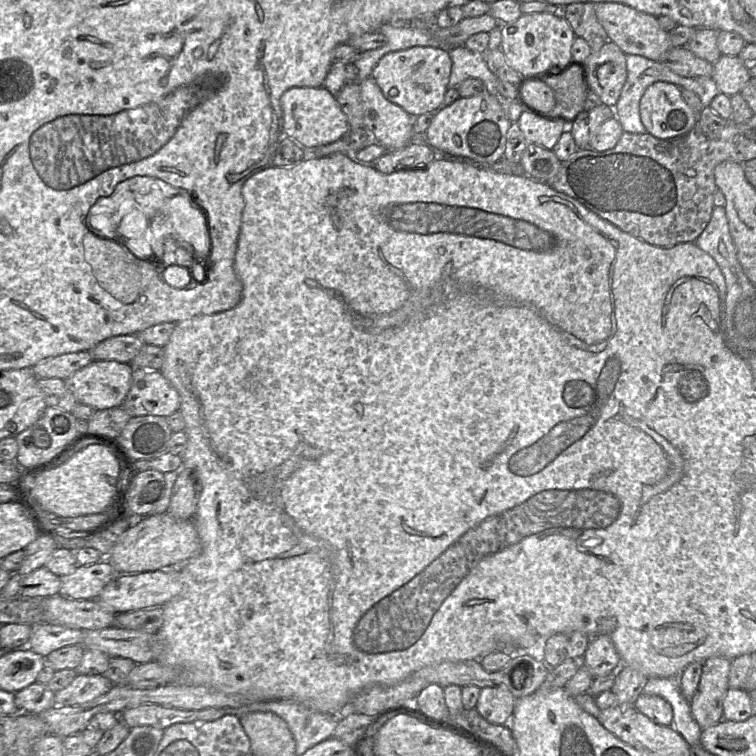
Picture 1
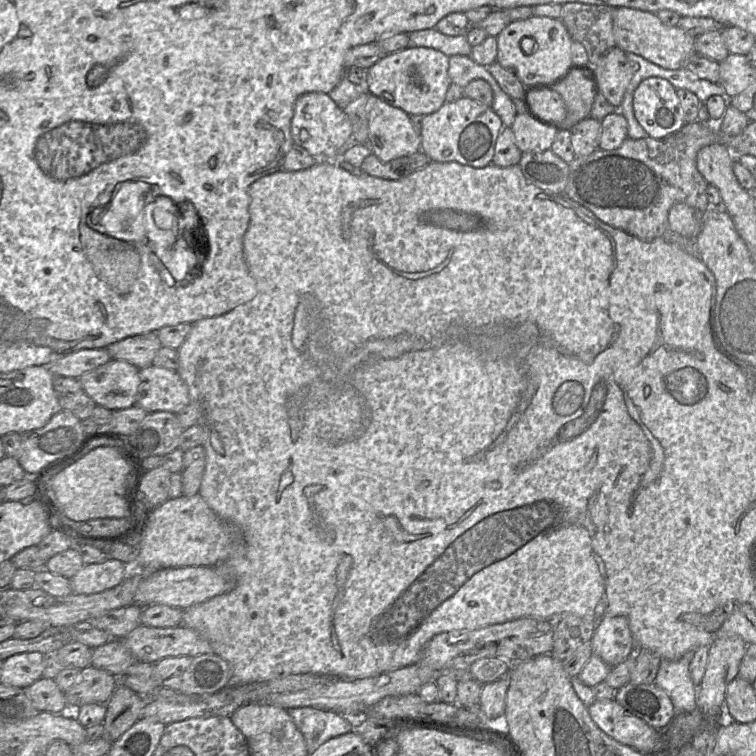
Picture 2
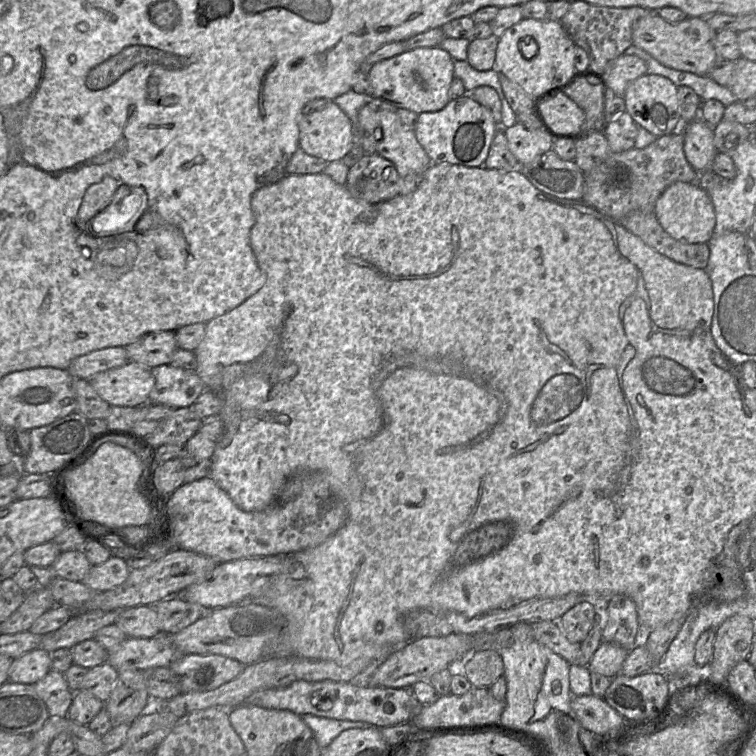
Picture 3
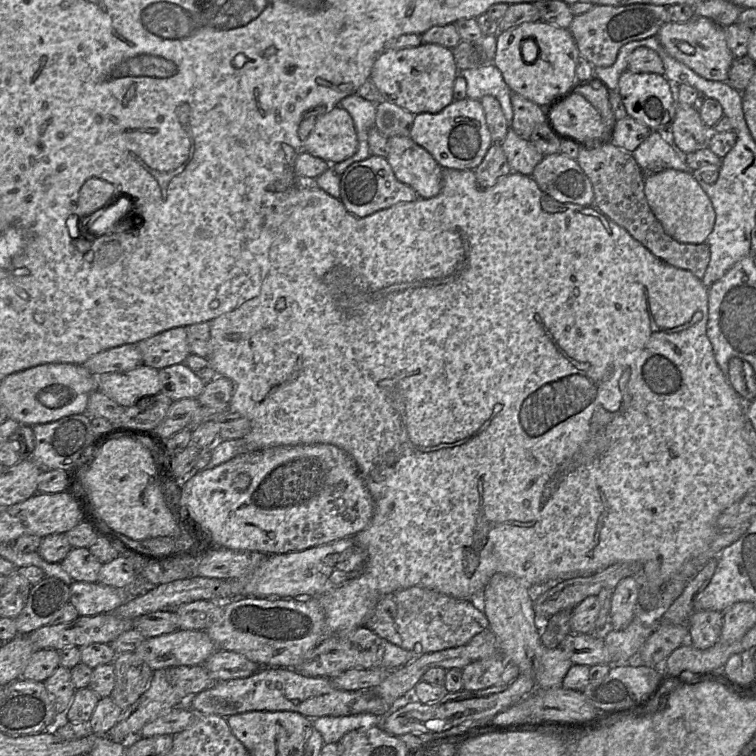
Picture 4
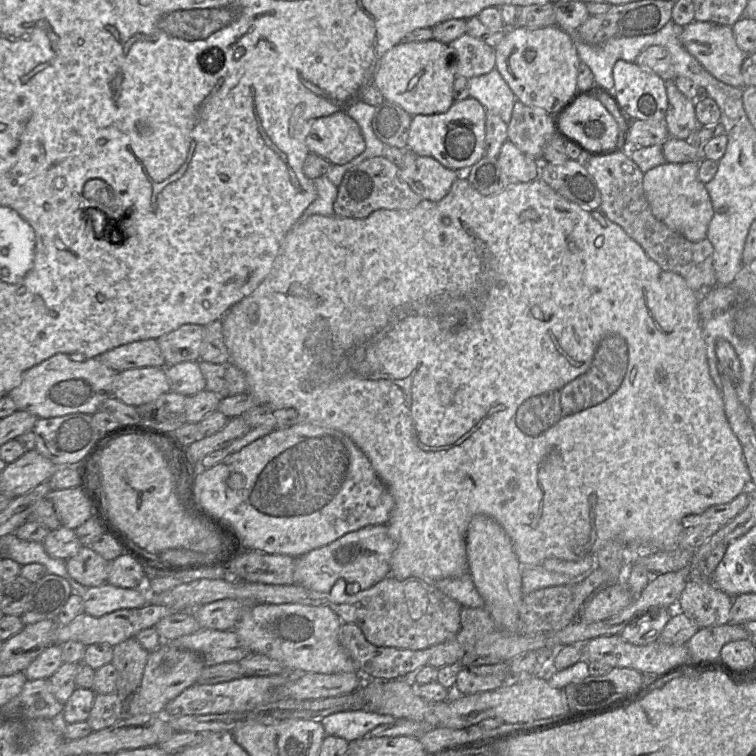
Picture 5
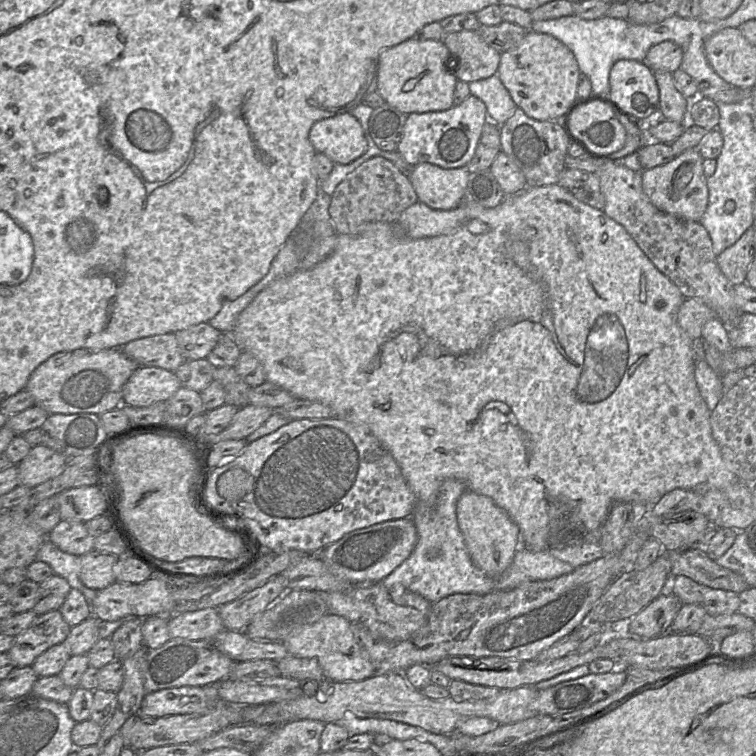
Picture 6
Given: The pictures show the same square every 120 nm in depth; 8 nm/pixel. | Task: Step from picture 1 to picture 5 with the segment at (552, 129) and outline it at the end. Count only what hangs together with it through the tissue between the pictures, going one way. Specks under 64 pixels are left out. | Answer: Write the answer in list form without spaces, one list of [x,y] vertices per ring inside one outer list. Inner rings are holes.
[[[510,140],[502,145],[497,160],[508,183],[527,183],[539,178],[541,163],[522,153]]]

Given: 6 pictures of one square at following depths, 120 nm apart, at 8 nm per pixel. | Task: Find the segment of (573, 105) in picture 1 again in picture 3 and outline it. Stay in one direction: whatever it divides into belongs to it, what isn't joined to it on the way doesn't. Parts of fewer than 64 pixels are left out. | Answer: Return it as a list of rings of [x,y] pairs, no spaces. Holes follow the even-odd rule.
[[[576,75],[564,87],[563,92],[572,99],[586,115],[583,130],[587,132],[601,130],[605,125],[604,98],[602,87],[594,77]]]

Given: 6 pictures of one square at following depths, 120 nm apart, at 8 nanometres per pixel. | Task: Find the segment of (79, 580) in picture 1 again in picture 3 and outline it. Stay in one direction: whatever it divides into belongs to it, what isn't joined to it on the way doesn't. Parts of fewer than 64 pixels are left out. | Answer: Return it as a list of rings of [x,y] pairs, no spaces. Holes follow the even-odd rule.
[[[111,556],[104,563],[92,566],[83,583],[93,592],[103,592],[122,584],[129,573],[125,560]]]

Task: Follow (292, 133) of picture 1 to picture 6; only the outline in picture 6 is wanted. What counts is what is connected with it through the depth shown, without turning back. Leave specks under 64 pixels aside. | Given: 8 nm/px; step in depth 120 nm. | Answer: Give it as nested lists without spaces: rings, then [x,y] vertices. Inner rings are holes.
[[[349,112],[315,122],[308,139],[317,153],[326,155],[335,165],[349,164],[367,149],[362,127]]]

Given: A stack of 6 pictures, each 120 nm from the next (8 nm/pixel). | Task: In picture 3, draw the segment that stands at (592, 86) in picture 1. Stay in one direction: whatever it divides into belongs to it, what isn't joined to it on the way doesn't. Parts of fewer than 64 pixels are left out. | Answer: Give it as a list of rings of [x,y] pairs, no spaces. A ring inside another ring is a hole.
[[[621,54],[611,62],[607,71],[602,73],[605,89],[608,86],[617,95],[624,97],[630,82],[647,72],[647,64],[635,55]]]

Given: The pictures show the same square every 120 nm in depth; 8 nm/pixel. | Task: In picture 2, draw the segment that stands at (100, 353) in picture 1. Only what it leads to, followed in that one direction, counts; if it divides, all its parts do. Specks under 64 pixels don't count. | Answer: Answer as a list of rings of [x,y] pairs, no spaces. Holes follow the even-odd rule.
[[[156,332],[127,337],[106,347],[111,359],[126,361],[139,370],[152,365],[162,344]]]

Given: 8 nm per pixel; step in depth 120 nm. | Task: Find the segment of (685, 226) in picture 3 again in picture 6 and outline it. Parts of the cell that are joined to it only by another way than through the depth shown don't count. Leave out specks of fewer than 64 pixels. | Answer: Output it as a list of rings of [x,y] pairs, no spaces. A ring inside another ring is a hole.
[[[688,149],[666,164],[643,170],[643,190],[652,204],[672,216],[698,222],[708,206],[707,177],[704,175],[703,161],[697,149]]]

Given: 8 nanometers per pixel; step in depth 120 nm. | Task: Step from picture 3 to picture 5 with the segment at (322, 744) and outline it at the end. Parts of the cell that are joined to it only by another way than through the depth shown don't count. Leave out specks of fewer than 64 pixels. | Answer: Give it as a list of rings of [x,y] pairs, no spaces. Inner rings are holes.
[[[350,710],[333,713],[321,719],[326,735],[341,737],[348,742],[363,738],[381,724],[392,723],[392,715],[378,714],[366,710]]]

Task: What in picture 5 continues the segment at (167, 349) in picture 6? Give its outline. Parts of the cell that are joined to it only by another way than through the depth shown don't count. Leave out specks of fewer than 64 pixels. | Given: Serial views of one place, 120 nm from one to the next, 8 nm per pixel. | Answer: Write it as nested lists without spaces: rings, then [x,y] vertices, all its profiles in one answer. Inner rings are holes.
[[[156,339],[124,344],[96,358],[116,372],[143,367],[165,367],[165,359]]]

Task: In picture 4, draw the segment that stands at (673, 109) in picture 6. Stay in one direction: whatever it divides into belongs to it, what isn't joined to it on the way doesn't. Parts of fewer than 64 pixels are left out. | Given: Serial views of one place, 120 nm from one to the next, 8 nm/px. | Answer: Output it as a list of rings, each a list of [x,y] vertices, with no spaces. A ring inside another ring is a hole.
[[[678,104],[669,130],[669,138],[677,151],[692,153],[707,147],[710,129],[703,123],[697,106]]]

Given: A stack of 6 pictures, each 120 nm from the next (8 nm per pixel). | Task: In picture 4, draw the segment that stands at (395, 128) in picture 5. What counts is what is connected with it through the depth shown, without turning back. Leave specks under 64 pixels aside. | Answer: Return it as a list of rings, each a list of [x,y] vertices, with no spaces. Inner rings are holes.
[[[386,101],[376,104],[374,125],[385,138],[410,135],[414,115],[401,107]]]

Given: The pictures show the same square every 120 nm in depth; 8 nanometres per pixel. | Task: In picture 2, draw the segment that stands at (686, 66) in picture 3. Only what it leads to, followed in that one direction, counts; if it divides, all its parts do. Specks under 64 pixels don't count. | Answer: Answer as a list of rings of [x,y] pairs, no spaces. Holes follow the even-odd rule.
[[[613,7],[613,33],[616,47],[626,53],[634,53],[669,70],[684,68],[689,58],[696,53],[695,38],[680,27],[669,26],[660,21],[657,14],[628,7]]]

